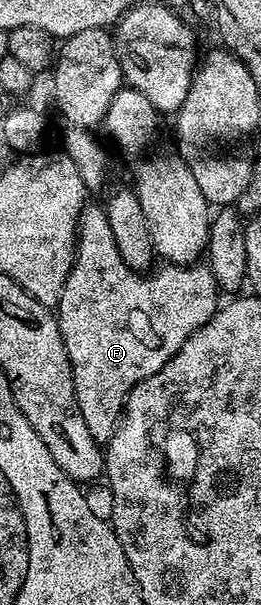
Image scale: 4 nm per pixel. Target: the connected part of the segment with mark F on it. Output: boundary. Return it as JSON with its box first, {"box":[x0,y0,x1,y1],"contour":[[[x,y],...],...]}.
{"box":[57,204,221,443],"contour":[[[84,204],[83,214],[79,216],[79,236],[75,243],[75,262],[71,265],[69,279],[61,293],[61,299],[57,306],[57,316],[61,339],[65,343],[65,351],[69,355],[69,363],[73,371],[73,387],[77,395],[77,407],[81,407],[85,427],[89,427],[89,435],[93,435],[95,441],[106,443],[110,441],[112,435],[115,434],[115,429],[119,426],[123,416],[123,408],[127,405],[127,397],[133,391],[133,387],[137,387],[137,383],[149,379],[149,375],[157,375],[157,371],[161,371],[161,367],[165,367],[165,363],[169,363],[169,359],[173,359],[173,355],[177,355],[177,351],[181,351],[181,343],[185,343],[185,339],[189,339],[189,335],[193,335],[193,331],[197,331],[197,327],[209,323],[209,319],[221,304],[221,290],[211,274],[210,268],[203,263],[193,265],[167,263],[162,266],[164,269],[156,268],[148,273],[133,271],[125,265],[125,259],[121,259],[121,251],[117,251],[117,239],[113,239],[113,227],[109,227],[106,208],[102,204],[91,204]]]}

